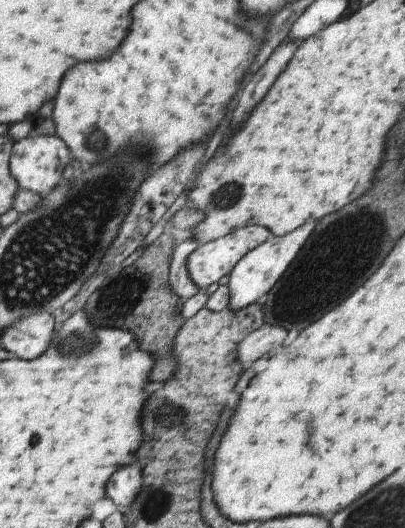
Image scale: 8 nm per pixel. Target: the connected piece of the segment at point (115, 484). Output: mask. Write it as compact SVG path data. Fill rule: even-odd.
M137 462L128 467L120 467L106 483L106 496L122 507L135 505L140 491L142 491L142 469Z

